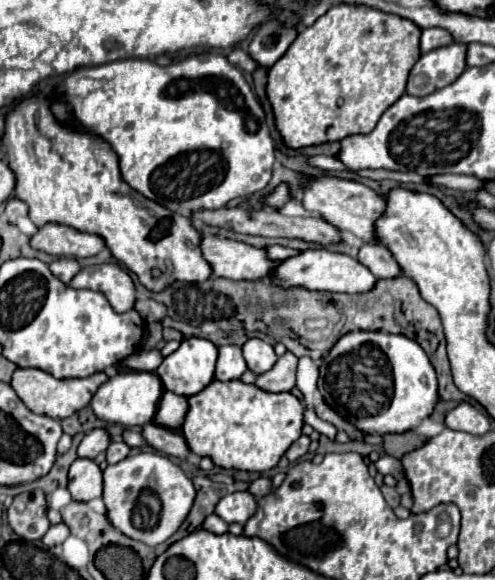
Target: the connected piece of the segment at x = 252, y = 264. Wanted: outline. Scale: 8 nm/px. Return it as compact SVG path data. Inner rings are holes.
M203 237L201 251L217 277L235 281L265 281L281 263L277 259L269 259L267 249L259 249L233 239Z

